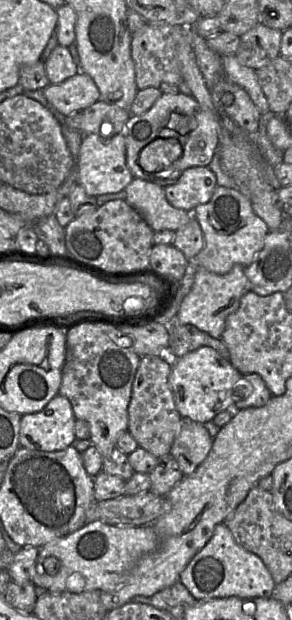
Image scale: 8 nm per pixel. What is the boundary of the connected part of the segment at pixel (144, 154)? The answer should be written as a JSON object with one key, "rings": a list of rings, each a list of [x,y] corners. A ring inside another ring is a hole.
{"rings":[[[156,138],[140,152],[138,164],[147,173],[167,172],[167,168],[181,157],[180,142],[175,138]]]}

